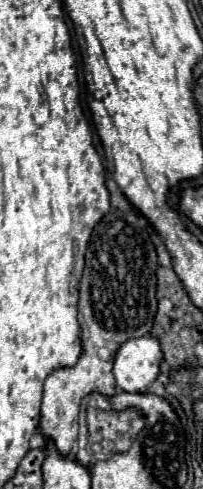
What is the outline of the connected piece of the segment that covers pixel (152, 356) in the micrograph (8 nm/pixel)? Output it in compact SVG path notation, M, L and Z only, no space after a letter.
M144 335L126 341L114 355L114 379L126 393L144 393L158 377L162 351L158 339Z

